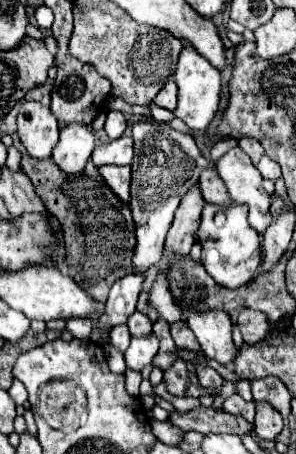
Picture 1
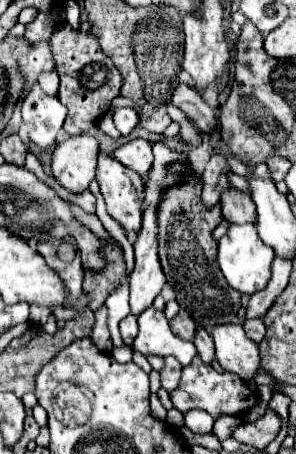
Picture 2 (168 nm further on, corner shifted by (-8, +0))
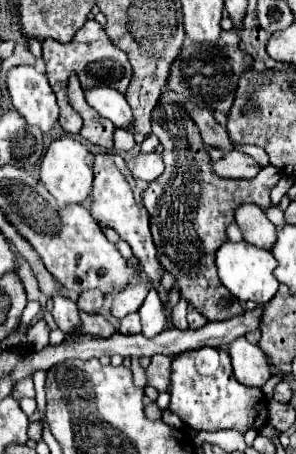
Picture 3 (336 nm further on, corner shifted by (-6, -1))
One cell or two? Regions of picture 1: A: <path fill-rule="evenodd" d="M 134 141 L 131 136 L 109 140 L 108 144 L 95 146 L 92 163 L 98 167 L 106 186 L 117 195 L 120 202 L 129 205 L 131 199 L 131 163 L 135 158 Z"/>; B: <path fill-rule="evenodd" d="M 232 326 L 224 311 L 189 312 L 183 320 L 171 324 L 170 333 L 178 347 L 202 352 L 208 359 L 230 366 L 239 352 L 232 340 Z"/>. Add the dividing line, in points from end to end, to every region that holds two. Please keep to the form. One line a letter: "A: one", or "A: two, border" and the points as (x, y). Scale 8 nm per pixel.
A: two, border (130, 166), (108, 163), (98, 168)
B: two, border (184, 319), (193, 335), (201, 351)

